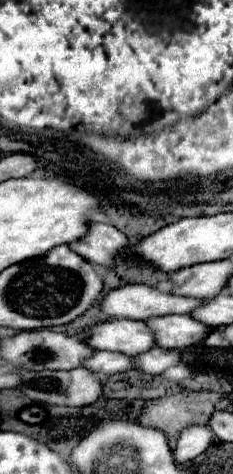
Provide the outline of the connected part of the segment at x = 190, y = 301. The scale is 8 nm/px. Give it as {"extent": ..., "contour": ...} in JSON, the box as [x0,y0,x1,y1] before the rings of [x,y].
{"extent":[101,284,203,320],"contour":[[[127,284],[105,294],[101,312],[109,318],[123,318],[121,314],[135,314],[133,320],[147,320],[165,314],[189,314],[199,304],[203,304],[203,300],[165,294],[143,284]]]}

